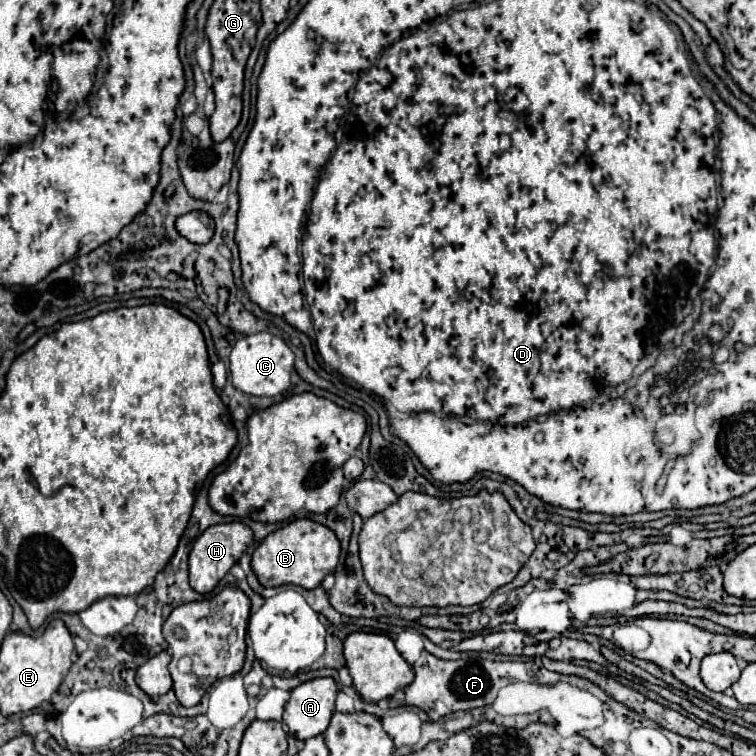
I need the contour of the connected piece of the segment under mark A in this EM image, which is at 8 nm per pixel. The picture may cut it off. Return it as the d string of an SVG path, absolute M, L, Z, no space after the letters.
M316 678L294 688L282 718L290 734L298 740L322 734L332 718L336 694L338 686L332 678Z

